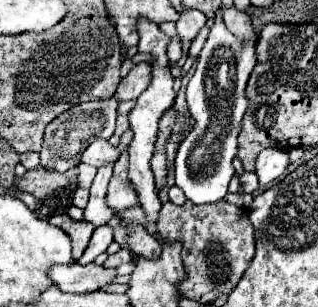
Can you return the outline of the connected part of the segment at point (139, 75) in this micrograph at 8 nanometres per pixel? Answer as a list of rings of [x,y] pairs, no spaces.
[[[139,62],[131,68],[129,76],[121,80],[121,86],[117,88],[117,94],[121,102],[125,100],[137,100],[141,92],[151,84],[151,64],[149,62]]]

